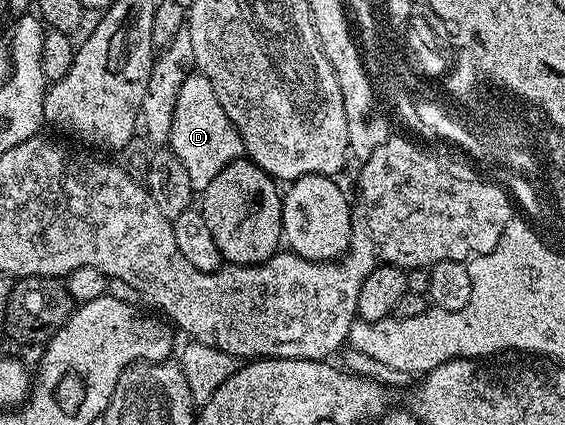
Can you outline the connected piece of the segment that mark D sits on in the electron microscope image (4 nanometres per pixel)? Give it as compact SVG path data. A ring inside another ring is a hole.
M190 72L183 86L179 86L168 147L177 155L179 162L183 162L194 190L204 190L211 178L215 178L215 174L222 172L232 160L242 159L241 136L231 118L227 118L223 106L219 106L219 98L215 98L215 90L211 90L211 82L207 82L202 72Z

